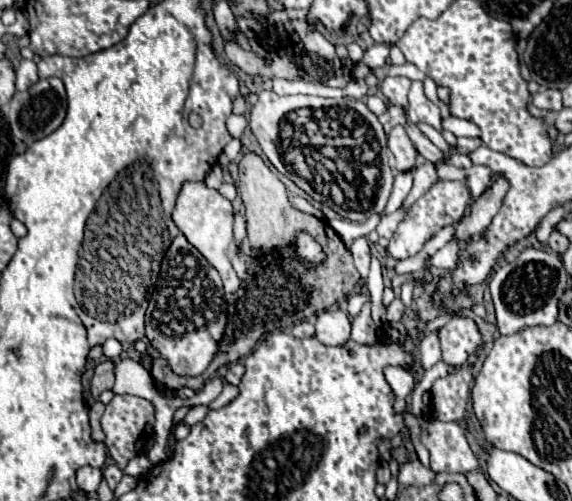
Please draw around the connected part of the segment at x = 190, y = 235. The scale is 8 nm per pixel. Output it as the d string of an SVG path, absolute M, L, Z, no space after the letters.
M185 183L175 211L173 221L179 227L179 231L187 237L187 241L201 251L201 255L217 269L221 275L225 293L235 293L239 289L239 277L229 261L229 245L233 241L233 205L229 199L225 199L219 191L209 189L205 183Z

